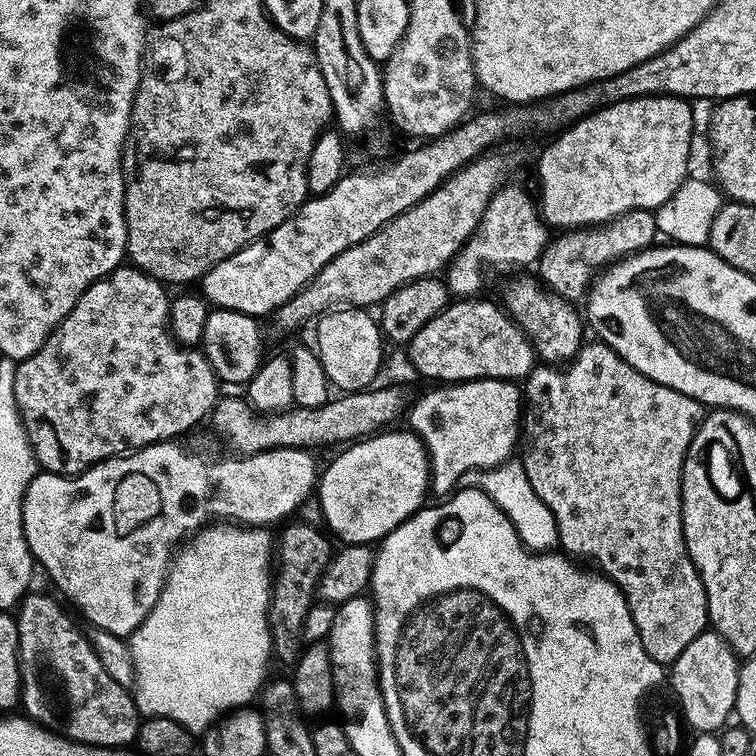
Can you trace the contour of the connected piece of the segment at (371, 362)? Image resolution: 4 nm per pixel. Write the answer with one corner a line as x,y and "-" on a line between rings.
333,310
319,317
316,326
314,351
320,357
333,389
344,394
371,389
386,357
386,340
377,317
368,310

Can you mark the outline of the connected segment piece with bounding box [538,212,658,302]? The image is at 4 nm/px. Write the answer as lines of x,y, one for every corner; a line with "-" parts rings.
631,212
610,224
602,224
591,230
567,231
561,235
564,237
557,244
556,241
549,243
540,255
538,269
543,287
566,301
583,301
594,283
592,272
607,270
630,256
648,251
657,243
656,215
656,212

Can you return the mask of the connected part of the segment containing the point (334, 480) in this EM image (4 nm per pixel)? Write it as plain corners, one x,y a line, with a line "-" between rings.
410,430
394,431
353,443
321,473
316,496
327,524
345,545
381,543
427,505
431,464
424,443

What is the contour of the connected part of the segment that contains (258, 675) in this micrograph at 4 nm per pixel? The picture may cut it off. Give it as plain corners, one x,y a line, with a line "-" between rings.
216,522
191,537
175,553
171,569
168,573
168,581
160,595
159,602
154,610
146,618
146,622
135,634
130,637
132,657
136,663
136,687
134,699
137,708
140,709
141,717
151,718
161,716
170,718
193,734
203,734
216,723
217,720
242,708
247,708
259,697
268,676
268,663
273,663
274,653
272,650
272,623
268,621
268,615
272,609
272,586
274,583
274,536
271,531
263,528
249,528
237,526
231,522

